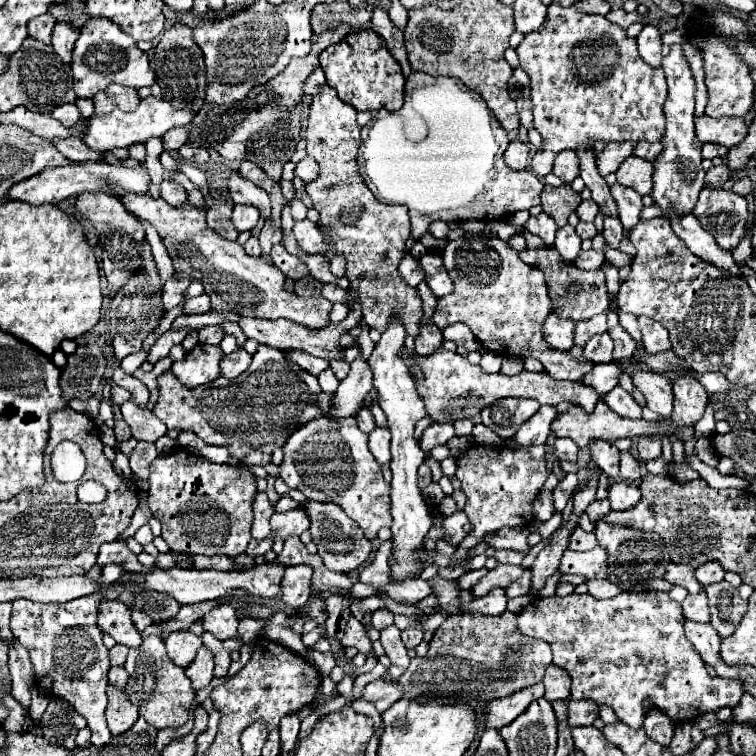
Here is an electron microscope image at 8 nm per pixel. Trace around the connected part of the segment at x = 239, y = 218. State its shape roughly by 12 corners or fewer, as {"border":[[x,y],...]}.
{"border":[[234,206],[232,222],[238,232],[252,230],[260,212]]}

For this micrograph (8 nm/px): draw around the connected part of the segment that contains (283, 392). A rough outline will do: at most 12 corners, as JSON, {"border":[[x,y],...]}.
{"border":[[276,348],[192,390],[170,370],[152,412],[246,452],[322,416],[318,378]]}

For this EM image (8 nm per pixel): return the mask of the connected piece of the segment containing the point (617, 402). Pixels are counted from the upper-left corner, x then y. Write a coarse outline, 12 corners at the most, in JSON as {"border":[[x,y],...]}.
{"border":[[620,386],[604,402],[624,418],[642,418],[636,400]]}

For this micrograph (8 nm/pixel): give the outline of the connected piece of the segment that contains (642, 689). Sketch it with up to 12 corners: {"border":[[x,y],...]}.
{"border":[[666,592],[538,598],[518,614],[574,700],[644,726],[734,708]]}

